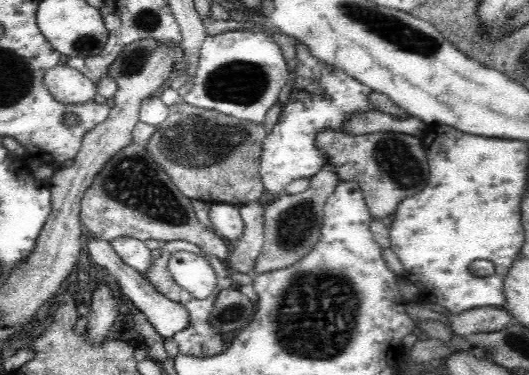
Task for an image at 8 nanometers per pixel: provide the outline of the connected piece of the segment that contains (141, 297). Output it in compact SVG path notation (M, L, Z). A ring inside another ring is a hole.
M84 226L81 228L81 232L84 235L84 242L87 242L88 252L90 252L94 264L98 264L100 268L104 268L104 270L108 272L108 278L116 282L122 295L126 297L126 299L129 299L140 313L146 316L150 325L156 329L155 331L160 334L161 337L173 338L175 332L189 326L189 315L185 308L165 298L162 294L159 294L156 288L148 283L145 274L139 274L137 270L133 270L133 268L127 266L127 264L123 264L122 259L114 252L109 241L102 241L90 237Z

